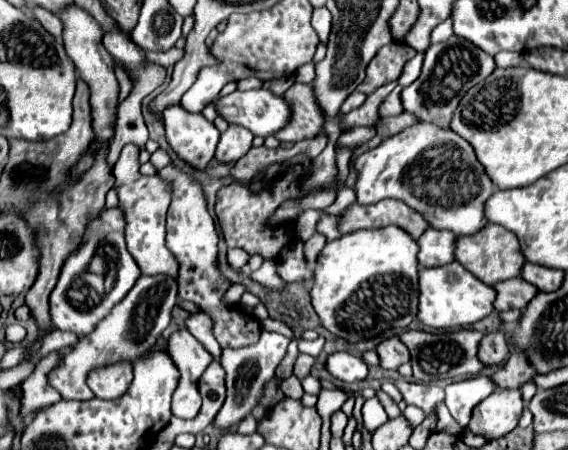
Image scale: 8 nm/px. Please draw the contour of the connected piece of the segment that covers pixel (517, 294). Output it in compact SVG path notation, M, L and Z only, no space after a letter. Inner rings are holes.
M512 277L506 281L500 281L494 285L496 289L496 311L508 311L508 309L522 309L528 307L530 299L538 293L536 287L526 283L520 277Z

